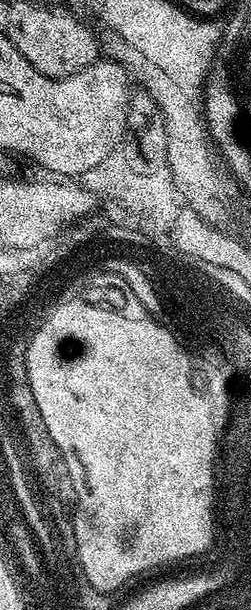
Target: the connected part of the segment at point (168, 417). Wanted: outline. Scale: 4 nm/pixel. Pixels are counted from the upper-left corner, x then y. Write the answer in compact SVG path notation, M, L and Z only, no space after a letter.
M70 299L65 305L60 305L57 315L37 327L26 354L28 382L30 387L34 387L31 400L38 403L46 431L50 431L50 439L54 439L60 448L63 464L68 464L68 473L72 476L72 489L76 492L72 523L77 554L82 559L84 569L88 569L90 580L96 581L100 589L112 589L112 585L120 585L120 581L127 579L128 573L136 573L136 569L144 569L144 565L168 561L168 557L181 557L186 551L198 550L209 539L209 520L214 506L211 492L212 413L208 413L204 398L192 389L188 380L188 366L180 364L178 350L172 346L171 338L154 326L151 315L141 312L141 304L121 300L120 309L107 309L104 303L92 299L80 300Z

